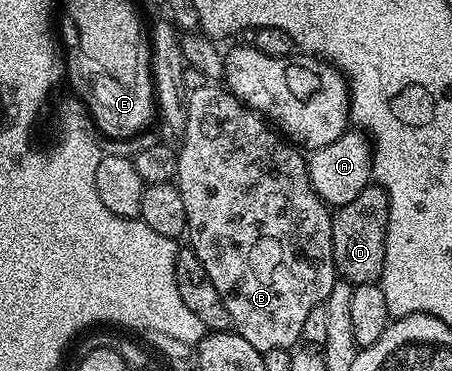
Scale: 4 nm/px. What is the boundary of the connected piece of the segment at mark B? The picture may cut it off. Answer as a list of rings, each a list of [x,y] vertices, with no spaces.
[[[207,83],[204,87],[200,87],[200,91],[189,91],[186,98],[186,126],[182,129],[180,140],[182,140],[182,146],[179,144],[176,149],[178,155],[176,184],[184,199],[186,233],[188,238],[190,237],[188,245],[194,250],[196,259],[204,263],[204,271],[208,271],[208,279],[212,279],[212,287],[220,291],[220,299],[224,299],[224,307],[228,307],[233,332],[248,339],[248,343],[252,343],[252,347],[259,349],[262,354],[273,349],[290,349],[297,346],[302,336],[304,319],[308,319],[312,307],[325,302],[336,280],[332,255],[332,223],[330,222],[332,213],[312,187],[307,158],[293,144],[283,140],[255,110],[249,109],[229,89],[218,83]]]

